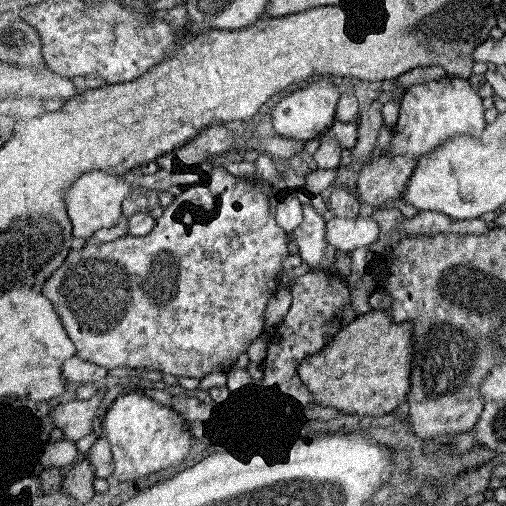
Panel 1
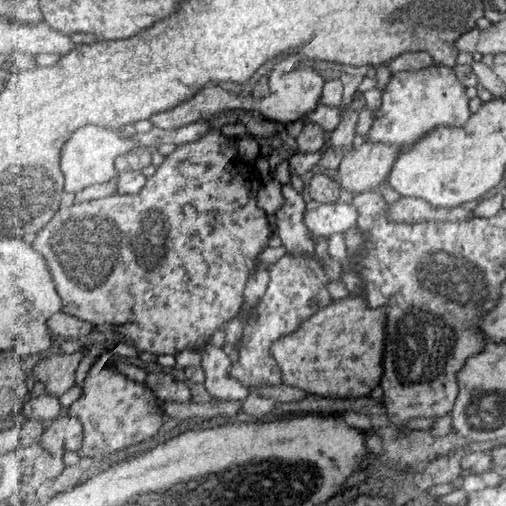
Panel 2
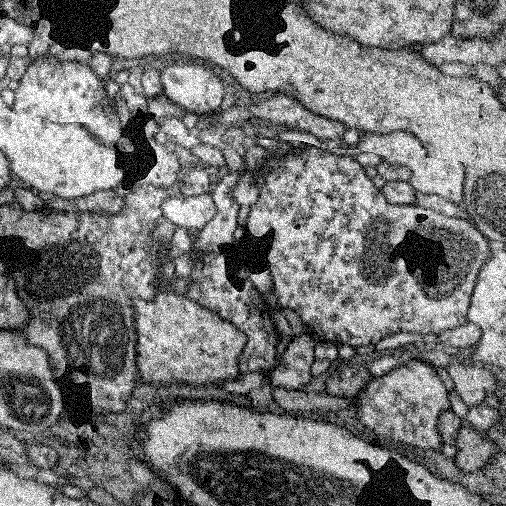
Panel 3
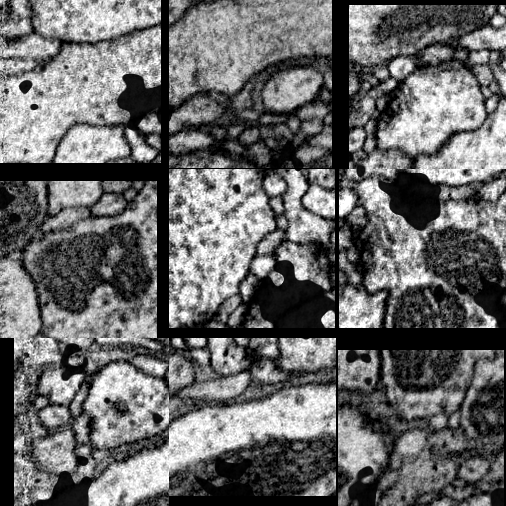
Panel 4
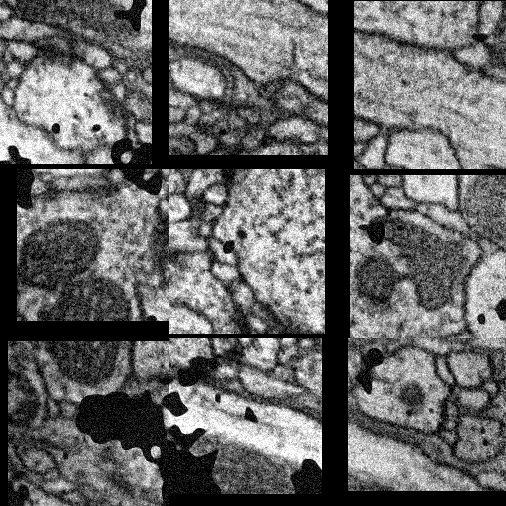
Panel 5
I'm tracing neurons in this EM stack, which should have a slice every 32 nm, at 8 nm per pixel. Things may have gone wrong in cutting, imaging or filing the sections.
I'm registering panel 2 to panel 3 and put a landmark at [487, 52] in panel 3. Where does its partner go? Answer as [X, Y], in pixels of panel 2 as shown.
[7, 44]

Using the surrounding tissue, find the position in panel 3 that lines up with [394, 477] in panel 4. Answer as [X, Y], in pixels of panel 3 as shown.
[125, 465]

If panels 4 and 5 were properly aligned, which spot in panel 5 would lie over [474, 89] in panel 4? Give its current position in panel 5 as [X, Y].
[25, 80]

